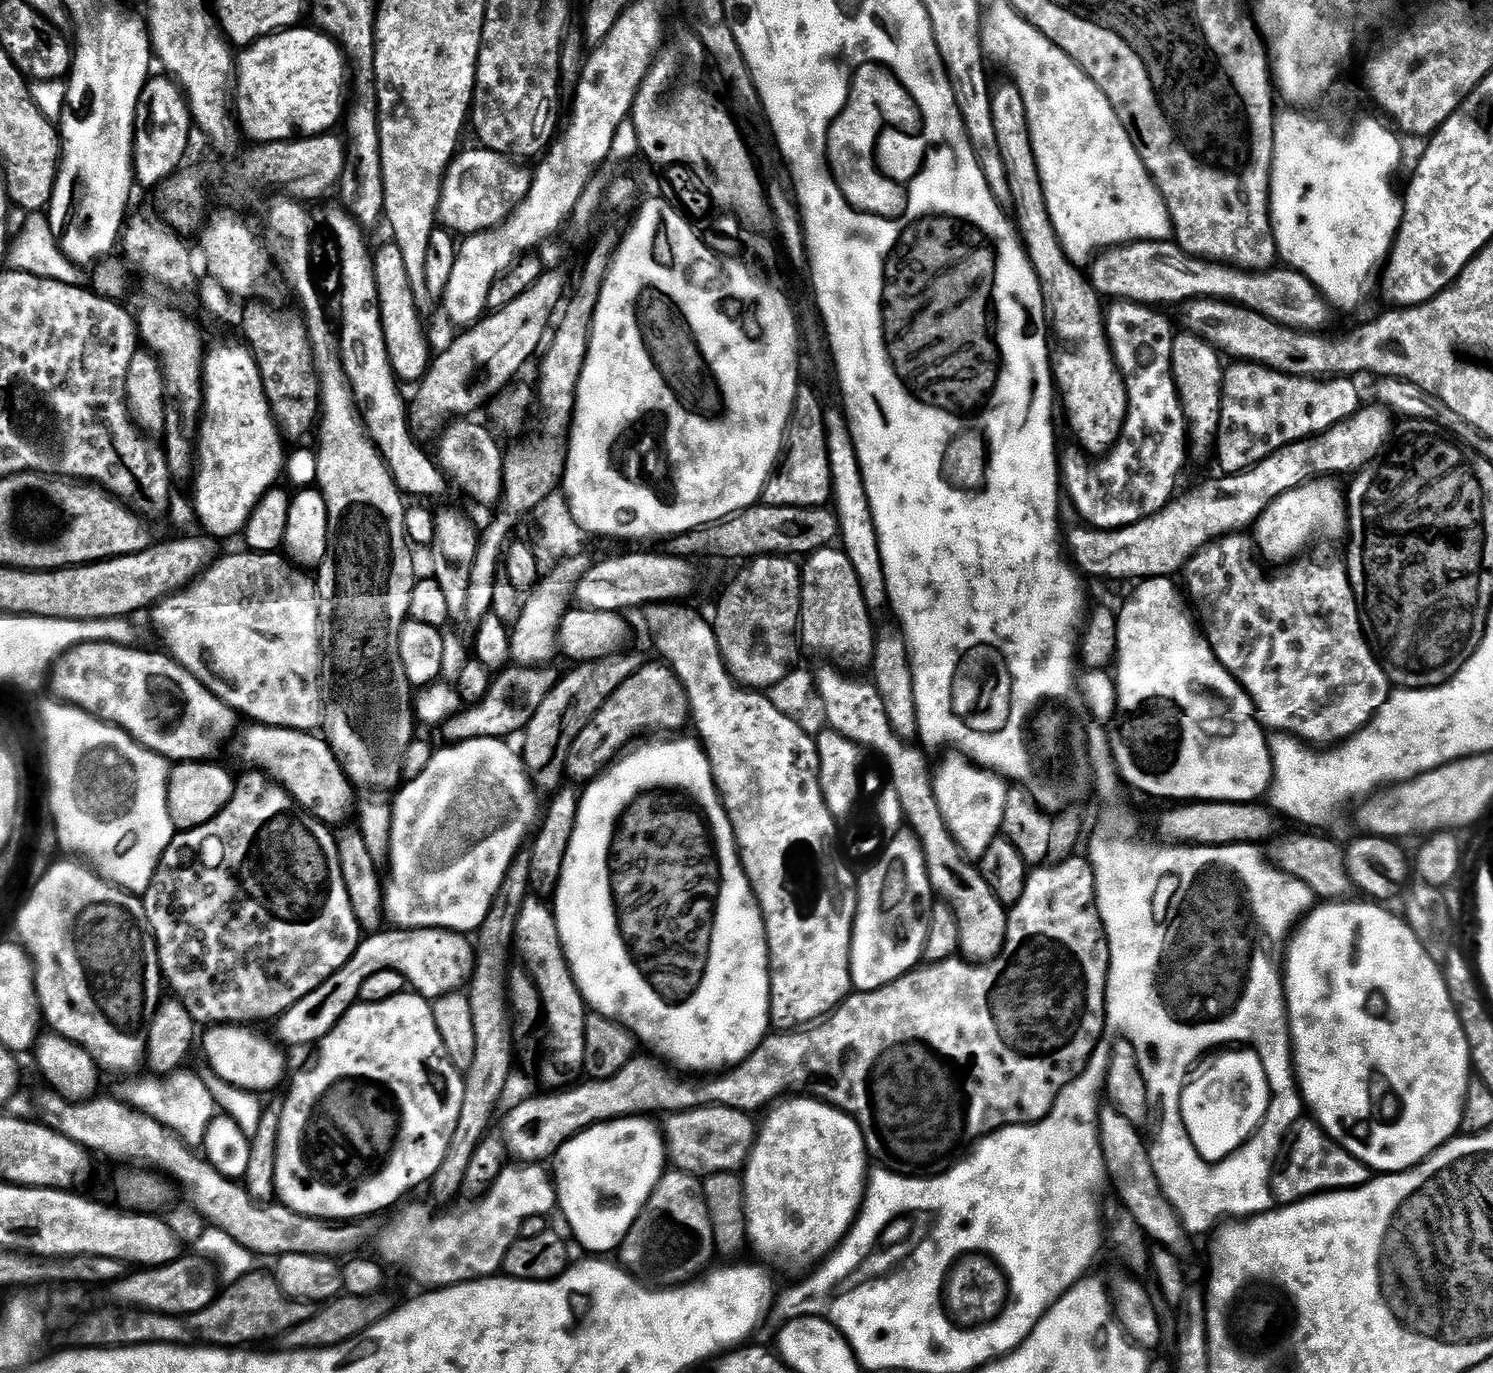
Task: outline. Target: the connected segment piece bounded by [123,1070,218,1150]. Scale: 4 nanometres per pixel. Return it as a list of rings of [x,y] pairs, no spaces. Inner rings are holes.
[[[177,1070],[168,1075],[148,1074],[145,1080],[140,1080],[137,1084],[132,1084],[125,1090],[123,1099],[127,1101],[133,1109],[151,1116],[156,1112],[154,1119],[165,1128],[175,1132],[189,1148],[196,1150],[201,1147],[204,1141],[206,1127],[210,1119],[217,1115],[218,1109],[214,1098],[207,1090],[205,1079],[195,1076],[192,1072]]]

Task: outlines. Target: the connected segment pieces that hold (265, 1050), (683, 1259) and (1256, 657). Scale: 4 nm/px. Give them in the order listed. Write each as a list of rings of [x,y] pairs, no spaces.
[[[230,1023],[209,1027],[204,1036],[204,1056],[212,1067],[211,1071],[233,1088],[263,1094],[279,1086],[284,1076],[284,1056],[280,1053],[279,1043],[271,1044],[266,1037],[252,1031],[256,1030]]]
[[[665,1171],[620,1245],[619,1263],[629,1273],[649,1272],[656,1280],[664,1279],[665,1285],[680,1286],[699,1277],[709,1267],[707,1264],[712,1256],[716,1255],[714,1230],[706,1210],[703,1183],[688,1172]]]
[[[1209,546],[1191,556],[1182,573],[1183,587],[1186,589],[1187,599],[1190,601],[1191,611],[1198,621],[1198,627],[1212,647],[1212,652],[1218,658],[1218,662],[1234,679],[1246,690],[1246,694],[1252,699],[1256,708],[1257,717],[1265,729],[1277,730],[1282,734],[1291,734],[1305,742],[1311,742],[1316,746],[1330,746],[1335,742],[1346,740],[1353,733],[1372,721],[1376,711],[1388,701],[1390,685],[1384,671],[1380,669],[1380,663],[1372,655],[1372,650],[1364,639],[1364,632],[1360,629],[1360,611],[1356,608],[1356,595],[1352,593],[1352,584],[1348,581],[1348,569],[1340,564],[1311,564],[1310,561],[1301,559],[1291,566],[1285,567],[1281,576],[1273,580],[1260,578],[1251,572],[1236,556],[1227,556],[1220,546]]]

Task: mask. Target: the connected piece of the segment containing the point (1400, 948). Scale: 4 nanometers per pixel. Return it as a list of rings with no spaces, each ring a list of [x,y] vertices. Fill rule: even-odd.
[[[1324,902],[1313,907],[1308,913],[1306,919],[1295,929],[1294,935],[1291,937],[1290,943],[1286,948],[1286,963],[1282,968],[1284,978],[1284,999],[1288,1001],[1288,1030],[1292,1034],[1292,1054],[1294,1057],[1294,1071],[1296,1073],[1296,1082],[1300,1089],[1300,1094],[1305,1105],[1312,1107],[1311,1115],[1317,1124],[1327,1132],[1330,1139],[1341,1144],[1350,1154],[1354,1154],[1354,1158],[1358,1158],[1373,1173],[1387,1174],[1390,1172],[1407,1172],[1408,1169],[1421,1164],[1427,1156],[1439,1150],[1439,1148],[1448,1143],[1460,1132],[1460,1123],[1462,1122],[1462,1110],[1464,1109],[1464,1099],[1466,1098],[1466,1090],[1468,1089],[1468,1081],[1473,1075],[1472,1051],[1468,1048],[1468,1039],[1464,1033],[1464,1027],[1460,1024],[1460,1016],[1456,1013],[1456,1007],[1452,1004],[1452,995],[1448,992],[1448,981],[1445,973],[1442,971],[1441,965],[1437,961],[1430,958],[1430,954],[1426,954],[1426,950],[1422,946],[1422,942],[1418,942],[1418,938],[1414,934],[1414,930],[1410,930],[1407,919],[1395,916],[1392,912],[1387,912],[1387,907],[1381,906],[1376,902],[1364,902],[1368,904],[1344,904],[1348,902]]]

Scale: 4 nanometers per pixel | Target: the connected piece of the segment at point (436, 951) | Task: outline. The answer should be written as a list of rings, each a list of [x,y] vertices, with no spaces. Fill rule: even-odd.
[[[394,928],[391,931],[380,930],[367,935],[347,965],[330,976],[332,1000],[336,1000],[336,992],[340,992],[340,980],[352,980],[344,992],[354,992],[360,990],[370,974],[386,969],[399,973],[417,995],[430,1002],[461,989],[471,979],[475,968],[475,947],[463,933],[441,928]],[[448,940],[456,940],[456,944],[448,944]],[[344,972],[348,972],[348,976],[344,976]]]

